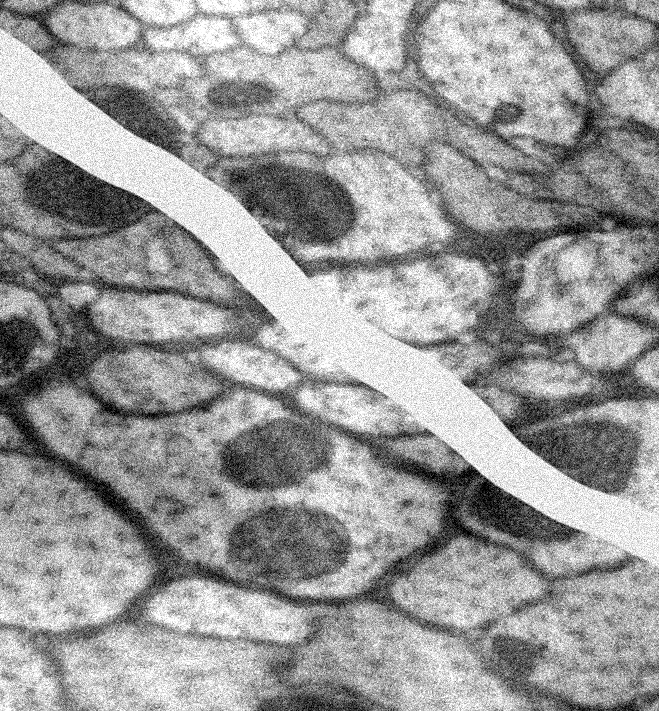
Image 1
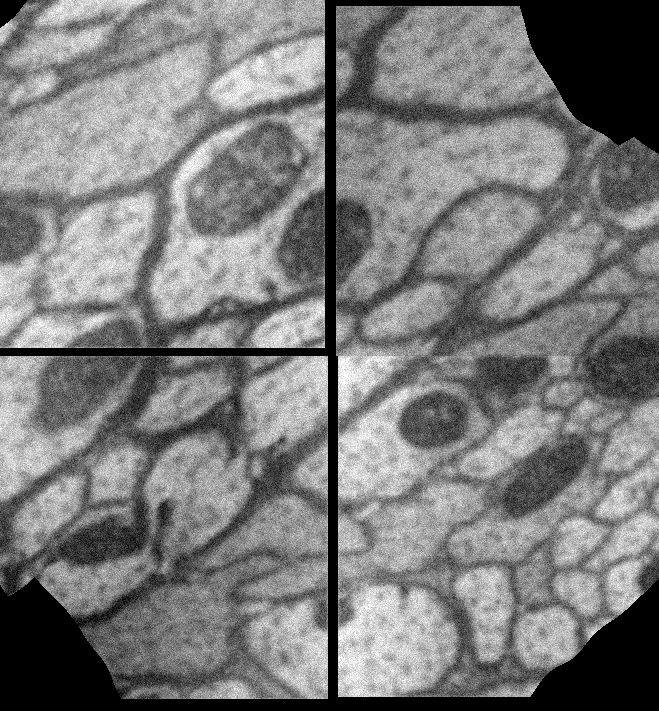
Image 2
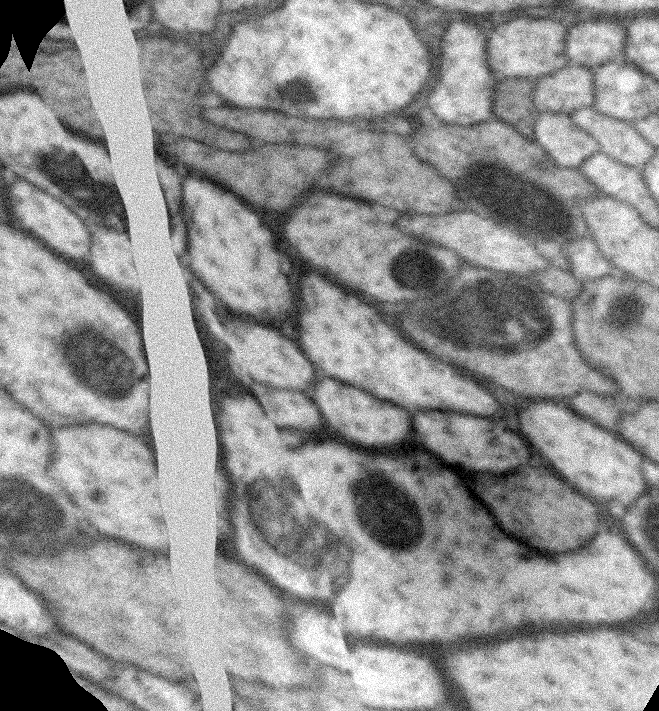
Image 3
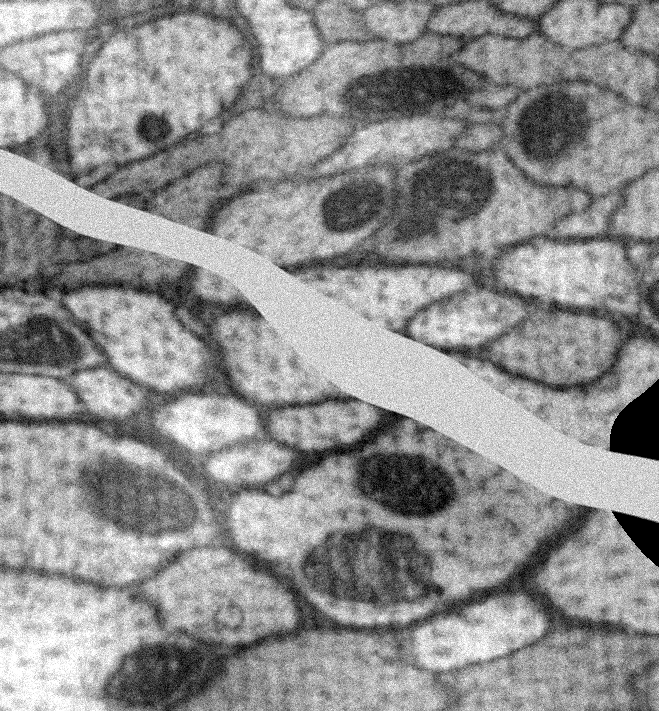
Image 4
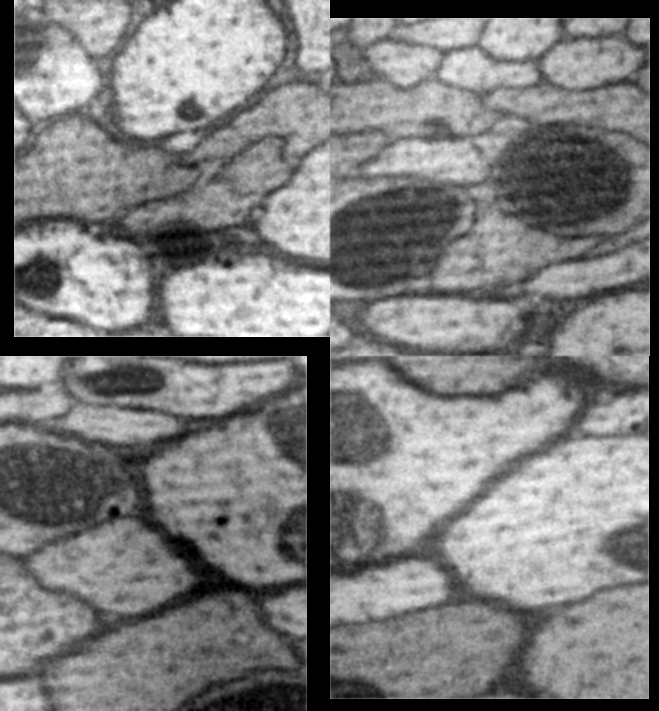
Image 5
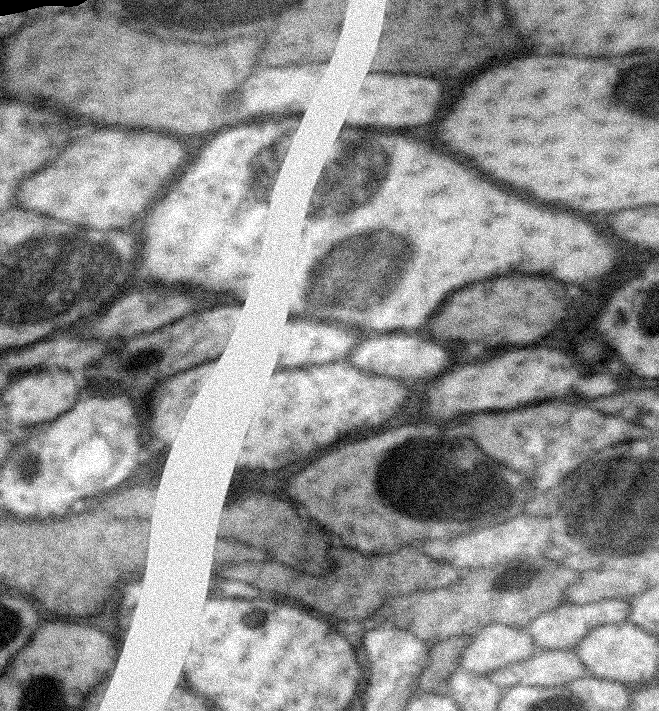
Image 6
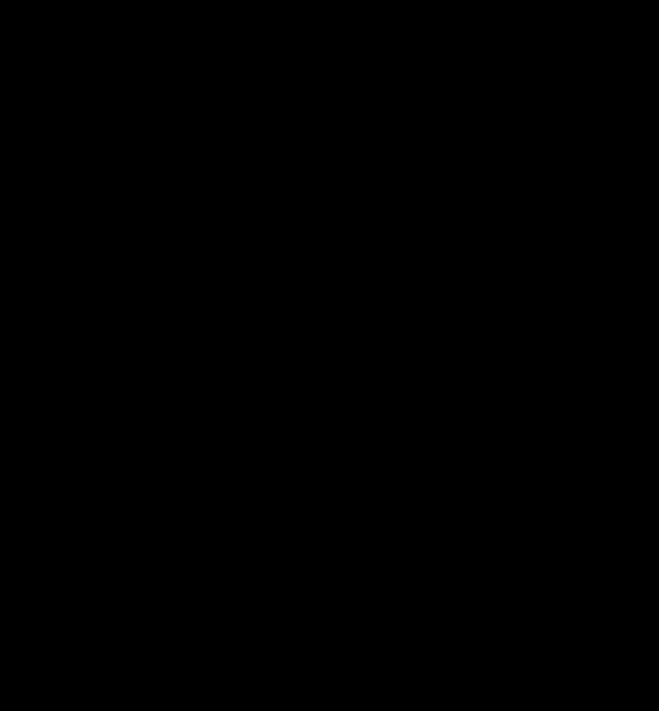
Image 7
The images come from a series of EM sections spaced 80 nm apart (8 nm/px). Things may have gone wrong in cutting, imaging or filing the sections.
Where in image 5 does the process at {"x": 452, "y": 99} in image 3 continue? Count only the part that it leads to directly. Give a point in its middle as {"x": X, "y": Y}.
{"x": 326, "y": 35}

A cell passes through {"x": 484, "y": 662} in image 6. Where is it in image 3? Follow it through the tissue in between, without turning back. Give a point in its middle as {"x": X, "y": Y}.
{"x": 556, "y": 134}

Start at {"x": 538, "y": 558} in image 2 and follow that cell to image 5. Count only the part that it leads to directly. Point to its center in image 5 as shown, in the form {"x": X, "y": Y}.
{"x": 351, "y": 66}

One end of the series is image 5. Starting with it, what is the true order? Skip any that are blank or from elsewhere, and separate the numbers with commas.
5, 6, 1, 2, 4, 3

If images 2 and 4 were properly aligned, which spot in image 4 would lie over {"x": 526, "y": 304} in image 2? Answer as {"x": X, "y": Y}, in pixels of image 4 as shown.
{"x": 517, "y": 255}

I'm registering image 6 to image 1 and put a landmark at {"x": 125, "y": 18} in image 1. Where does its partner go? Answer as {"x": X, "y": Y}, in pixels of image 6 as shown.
{"x": 639, "y": 620}

